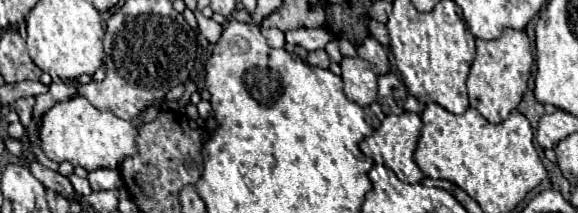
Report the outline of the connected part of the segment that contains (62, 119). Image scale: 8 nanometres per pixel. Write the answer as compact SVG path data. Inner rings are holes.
M80 95L54 103L54 107L42 115L40 139L44 153L56 163L70 161L72 165L80 165L86 171L102 167L118 169L126 157L136 155L136 137L138 129L132 121L120 119L112 111L98 111L86 97Z

